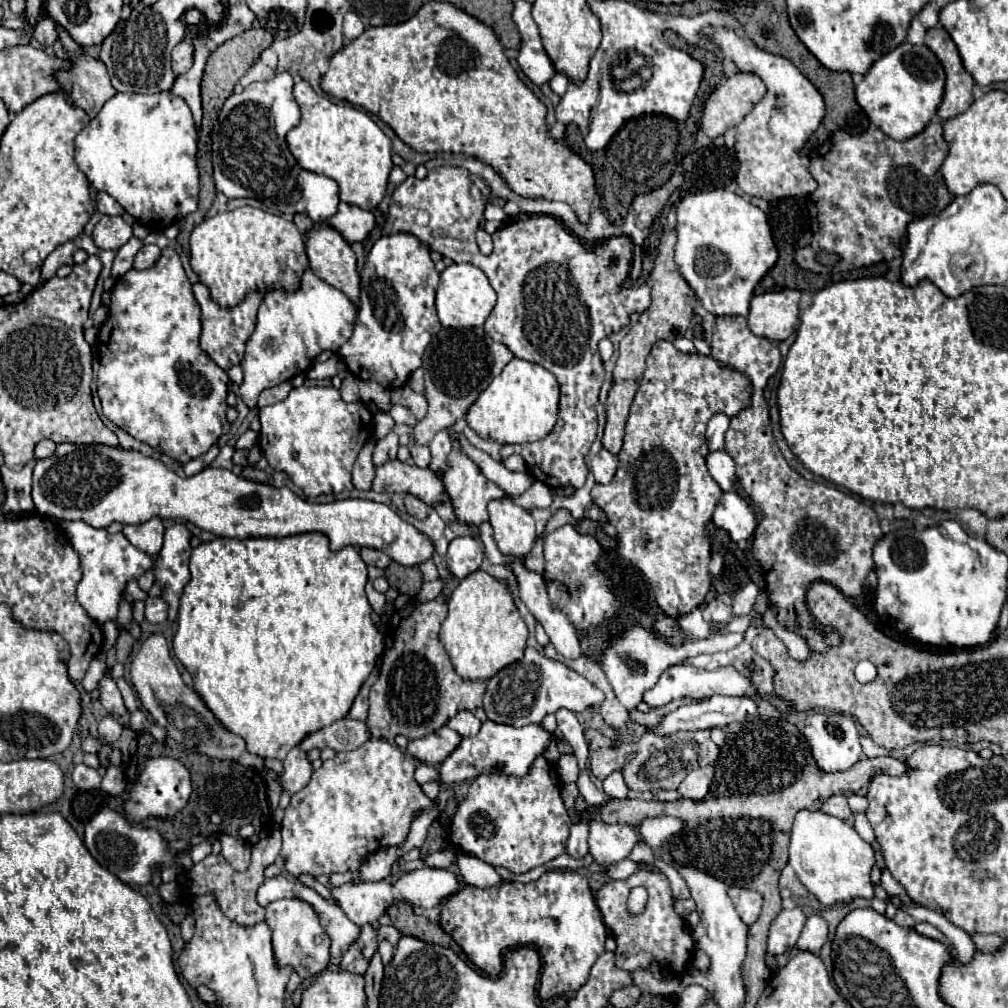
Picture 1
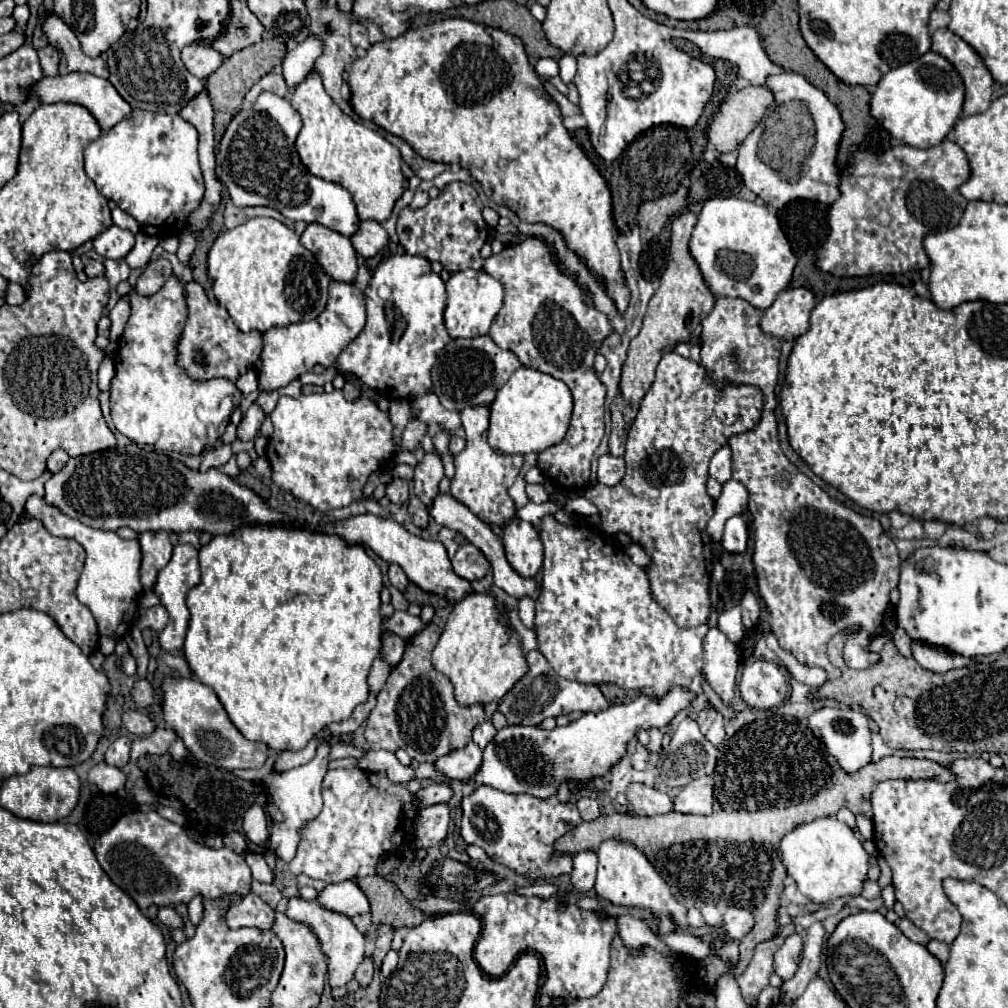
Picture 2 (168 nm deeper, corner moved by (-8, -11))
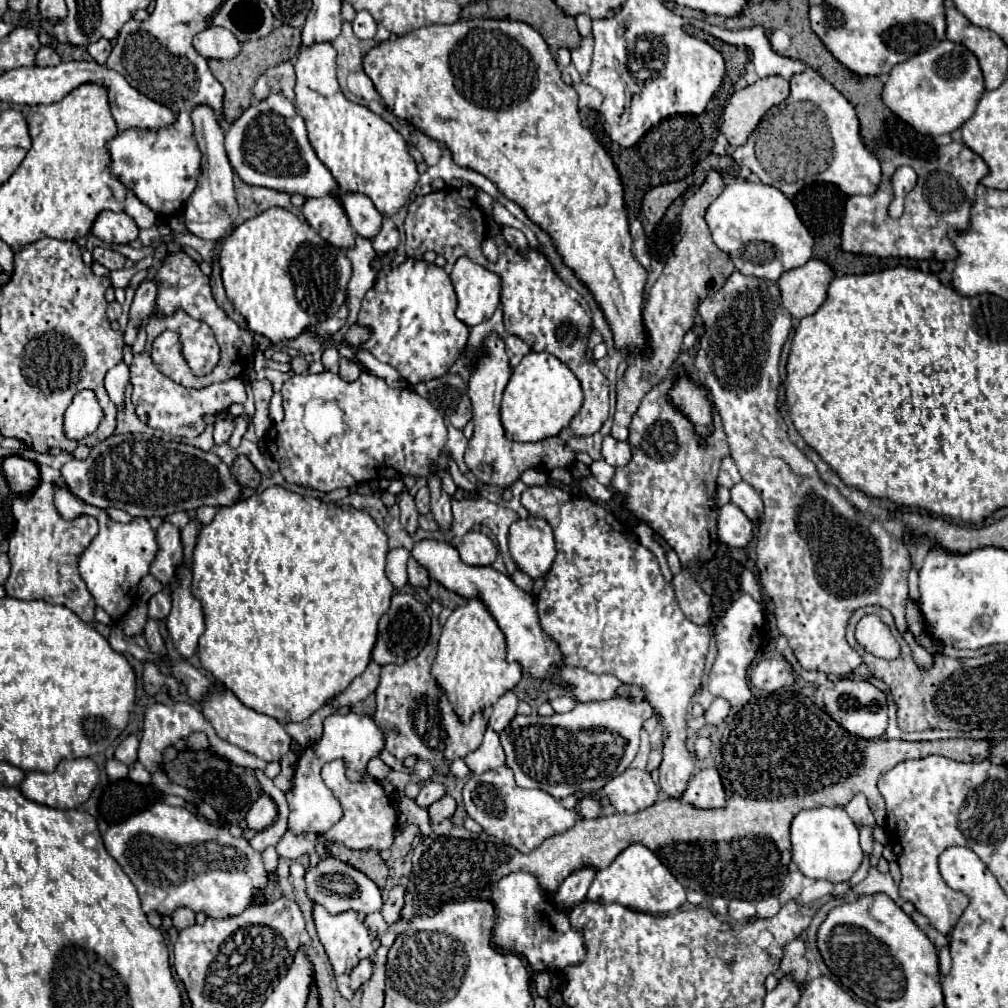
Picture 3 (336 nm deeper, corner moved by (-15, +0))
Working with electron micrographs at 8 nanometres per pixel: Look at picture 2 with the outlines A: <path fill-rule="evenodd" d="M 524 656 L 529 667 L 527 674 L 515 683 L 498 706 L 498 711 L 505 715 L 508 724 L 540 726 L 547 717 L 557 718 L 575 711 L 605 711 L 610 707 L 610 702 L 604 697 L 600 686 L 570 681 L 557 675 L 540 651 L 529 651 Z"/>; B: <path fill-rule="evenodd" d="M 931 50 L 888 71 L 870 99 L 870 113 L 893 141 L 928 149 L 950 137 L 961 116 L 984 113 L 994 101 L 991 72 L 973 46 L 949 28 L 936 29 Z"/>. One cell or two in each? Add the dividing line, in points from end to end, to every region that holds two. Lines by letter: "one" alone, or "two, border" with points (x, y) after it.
A: one
B: two, border (931, 50), (944, 56), (956, 68), (963, 81), (962, 115)

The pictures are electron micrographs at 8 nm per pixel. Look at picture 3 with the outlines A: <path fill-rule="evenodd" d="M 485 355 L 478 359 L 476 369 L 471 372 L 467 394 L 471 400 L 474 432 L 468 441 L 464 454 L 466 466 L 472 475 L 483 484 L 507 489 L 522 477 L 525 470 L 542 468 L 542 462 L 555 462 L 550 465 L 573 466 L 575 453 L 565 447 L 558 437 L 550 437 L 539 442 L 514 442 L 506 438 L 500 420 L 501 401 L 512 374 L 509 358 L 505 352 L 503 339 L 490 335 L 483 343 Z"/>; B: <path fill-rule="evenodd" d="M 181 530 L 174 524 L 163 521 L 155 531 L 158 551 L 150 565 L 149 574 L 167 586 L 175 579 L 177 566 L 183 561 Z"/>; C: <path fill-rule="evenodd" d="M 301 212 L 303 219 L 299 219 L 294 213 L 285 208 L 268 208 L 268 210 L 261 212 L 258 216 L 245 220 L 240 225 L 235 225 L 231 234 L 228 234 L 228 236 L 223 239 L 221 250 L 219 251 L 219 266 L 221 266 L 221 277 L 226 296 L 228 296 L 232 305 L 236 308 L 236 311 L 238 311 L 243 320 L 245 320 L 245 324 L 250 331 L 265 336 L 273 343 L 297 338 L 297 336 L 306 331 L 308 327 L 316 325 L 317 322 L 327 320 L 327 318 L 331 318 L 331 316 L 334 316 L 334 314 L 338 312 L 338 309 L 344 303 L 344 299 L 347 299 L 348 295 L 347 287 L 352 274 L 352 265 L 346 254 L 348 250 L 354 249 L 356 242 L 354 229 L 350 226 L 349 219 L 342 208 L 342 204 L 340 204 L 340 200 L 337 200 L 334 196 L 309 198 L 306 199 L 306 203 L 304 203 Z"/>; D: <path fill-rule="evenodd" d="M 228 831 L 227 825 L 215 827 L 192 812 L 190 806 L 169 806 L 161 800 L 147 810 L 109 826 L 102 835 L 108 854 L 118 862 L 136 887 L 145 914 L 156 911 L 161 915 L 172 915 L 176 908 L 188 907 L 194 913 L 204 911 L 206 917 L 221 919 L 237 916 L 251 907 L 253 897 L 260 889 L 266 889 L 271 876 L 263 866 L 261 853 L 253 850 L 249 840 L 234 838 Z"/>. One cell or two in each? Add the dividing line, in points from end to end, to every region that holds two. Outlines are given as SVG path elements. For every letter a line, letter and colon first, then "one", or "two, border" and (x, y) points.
A: one
B: one
C: two, border (303, 218), (323, 238), (337, 247), (342, 247), (346, 251)
D: one

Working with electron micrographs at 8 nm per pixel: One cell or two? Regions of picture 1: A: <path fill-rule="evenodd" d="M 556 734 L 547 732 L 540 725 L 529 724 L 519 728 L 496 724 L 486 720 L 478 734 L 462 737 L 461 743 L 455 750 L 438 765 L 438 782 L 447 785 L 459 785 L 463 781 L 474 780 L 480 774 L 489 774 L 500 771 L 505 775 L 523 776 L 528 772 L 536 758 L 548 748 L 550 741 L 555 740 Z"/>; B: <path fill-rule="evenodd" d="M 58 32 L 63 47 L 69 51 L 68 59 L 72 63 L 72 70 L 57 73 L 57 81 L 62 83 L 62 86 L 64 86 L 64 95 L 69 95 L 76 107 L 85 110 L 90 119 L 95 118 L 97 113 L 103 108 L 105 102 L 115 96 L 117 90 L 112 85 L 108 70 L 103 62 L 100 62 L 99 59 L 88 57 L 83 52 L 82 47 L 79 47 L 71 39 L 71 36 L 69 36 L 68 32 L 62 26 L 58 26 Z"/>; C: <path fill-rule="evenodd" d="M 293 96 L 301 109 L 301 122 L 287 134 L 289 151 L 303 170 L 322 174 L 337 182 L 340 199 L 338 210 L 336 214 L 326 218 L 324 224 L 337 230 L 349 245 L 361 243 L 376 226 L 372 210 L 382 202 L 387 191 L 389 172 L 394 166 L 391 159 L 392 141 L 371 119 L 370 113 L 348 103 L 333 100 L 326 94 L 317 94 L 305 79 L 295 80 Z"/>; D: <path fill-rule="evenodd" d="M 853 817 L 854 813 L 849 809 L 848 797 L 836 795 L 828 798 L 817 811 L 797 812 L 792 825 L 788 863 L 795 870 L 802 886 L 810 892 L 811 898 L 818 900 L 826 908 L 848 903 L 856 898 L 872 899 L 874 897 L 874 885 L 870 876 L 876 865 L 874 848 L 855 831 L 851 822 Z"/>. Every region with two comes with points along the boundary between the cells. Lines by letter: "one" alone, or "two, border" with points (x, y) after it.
A: one
B: one
C: two, border (340, 201), (352, 203), (371, 211)
D: two, border (819, 809), (835, 817), (850, 822)

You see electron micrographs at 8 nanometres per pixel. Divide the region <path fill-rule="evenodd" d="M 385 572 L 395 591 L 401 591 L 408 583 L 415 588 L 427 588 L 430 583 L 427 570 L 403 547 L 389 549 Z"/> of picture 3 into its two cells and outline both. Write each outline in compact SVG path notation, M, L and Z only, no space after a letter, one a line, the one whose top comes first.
M403 547L389 549L386 564L386 576L395 591L401 591L408 584L407 563L412 553Z
M413 555L408 557L407 575L408 583L410 583L411 586L415 588L427 588L427 586L429 586L430 575L424 567L420 566L419 562L416 562Z

